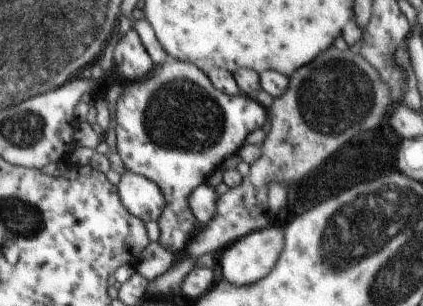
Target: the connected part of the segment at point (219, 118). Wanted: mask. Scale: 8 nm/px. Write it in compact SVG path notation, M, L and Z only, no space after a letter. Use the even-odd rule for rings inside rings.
M169 60L156 68L152 77L138 83L126 84L119 103L118 150L125 167L131 172L146 176L155 181L166 196L166 209L158 224L161 226L161 244L170 248L178 257L192 239L200 224L188 208L188 196L202 185L229 157L235 155L245 144L250 132L262 129L266 122L266 110L246 95L226 96L218 92L208 76L194 64Z

